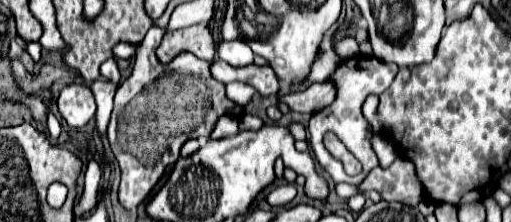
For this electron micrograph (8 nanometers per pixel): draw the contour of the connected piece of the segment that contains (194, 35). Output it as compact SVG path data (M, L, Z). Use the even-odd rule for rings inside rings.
M198 24L166 33L162 45L156 49L156 57L160 63L166 65L184 51L190 51L198 59L204 59L208 63L214 59L216 45L208 26Z

